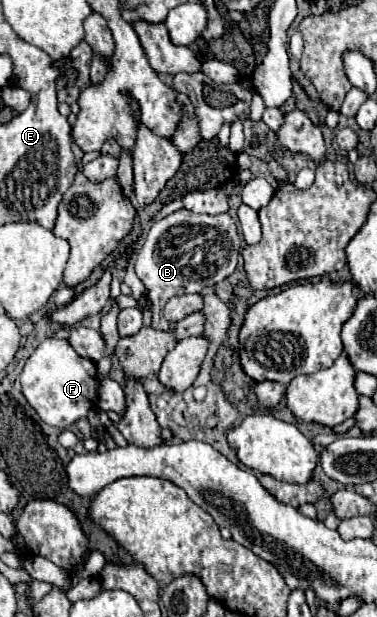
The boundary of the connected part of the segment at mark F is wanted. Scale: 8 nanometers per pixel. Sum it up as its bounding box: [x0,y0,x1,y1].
[21,338,97,430]

